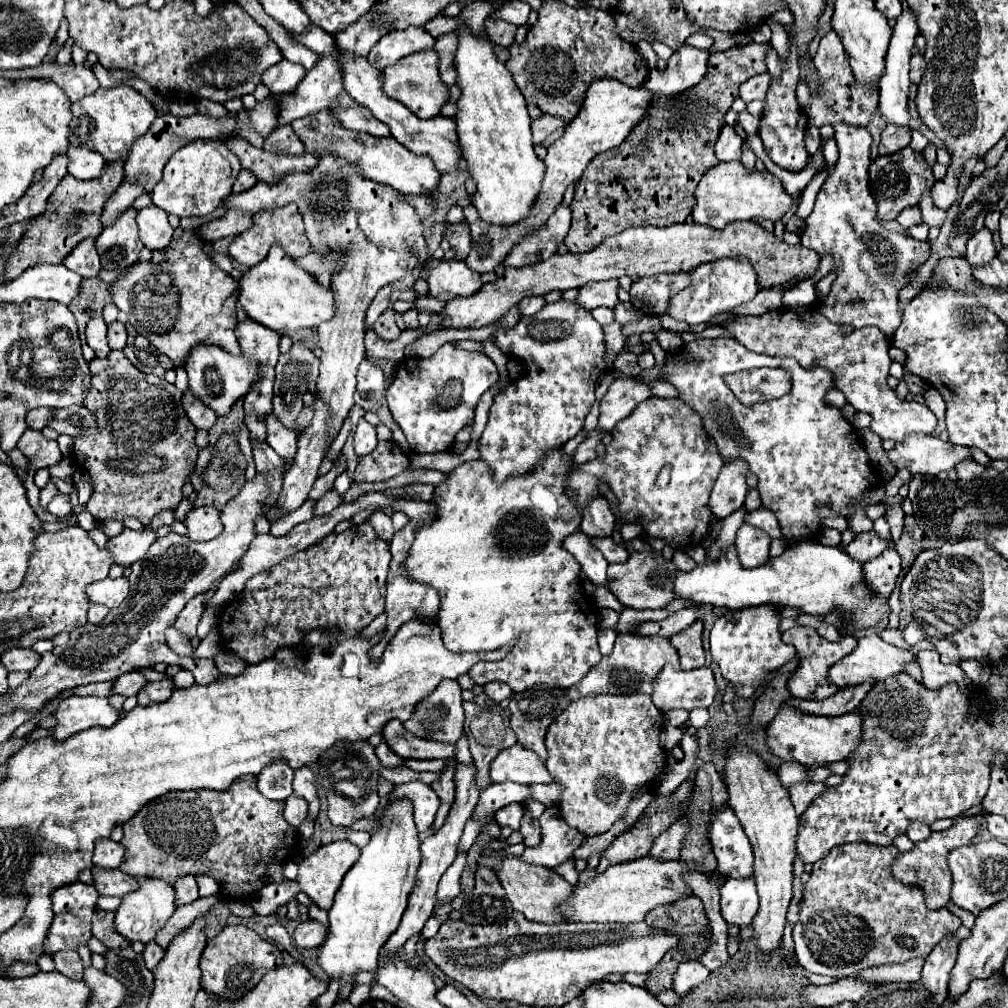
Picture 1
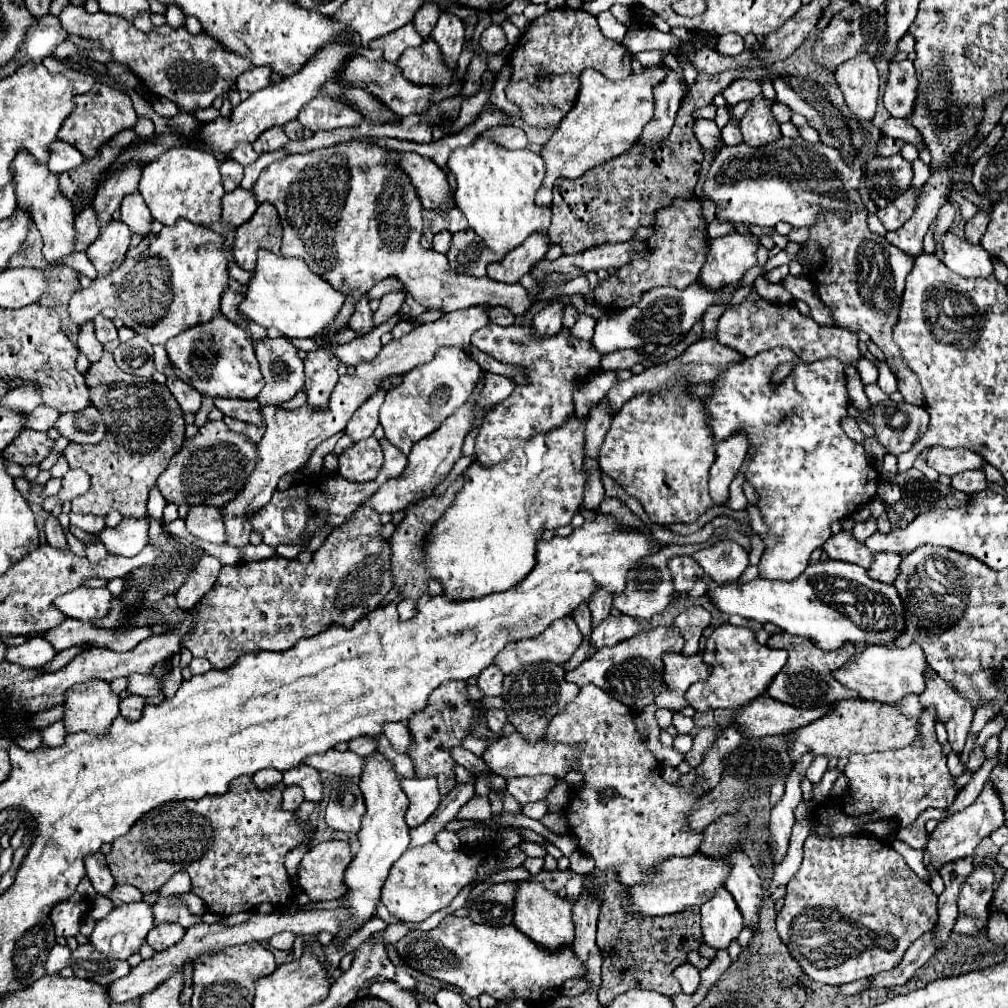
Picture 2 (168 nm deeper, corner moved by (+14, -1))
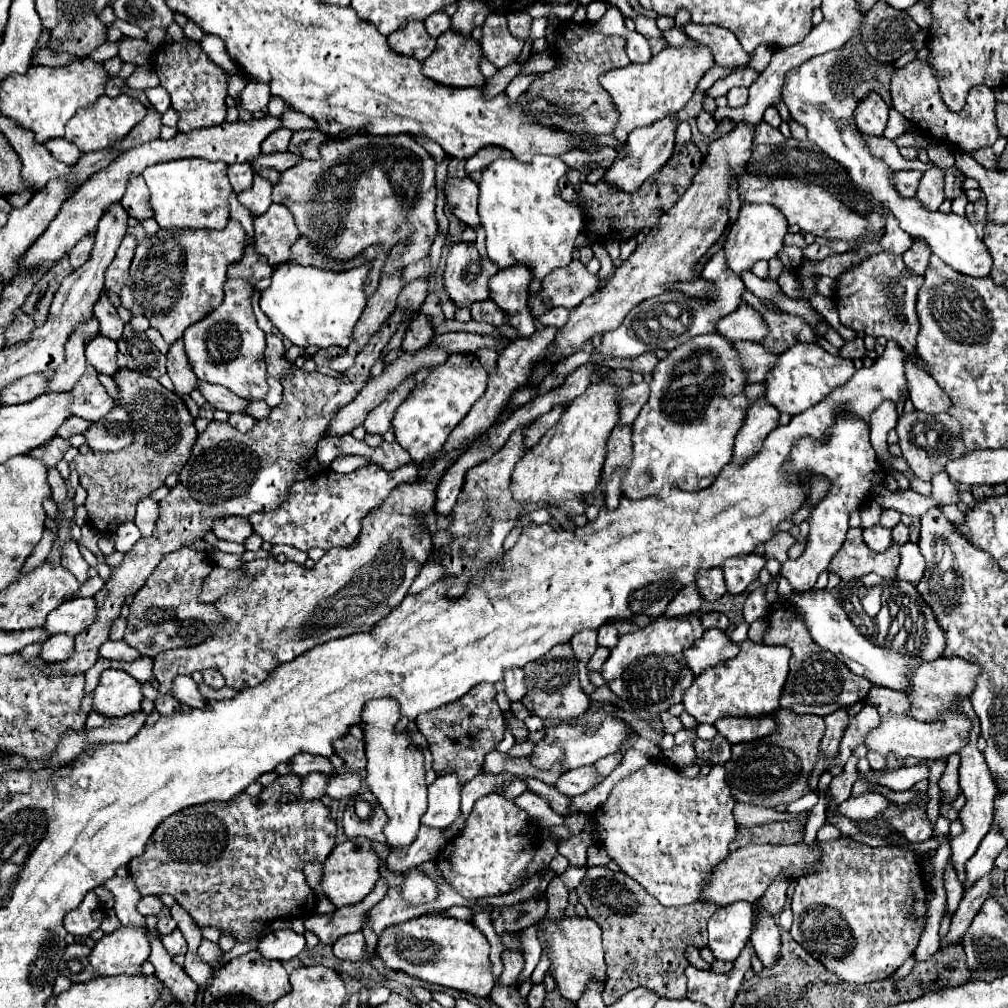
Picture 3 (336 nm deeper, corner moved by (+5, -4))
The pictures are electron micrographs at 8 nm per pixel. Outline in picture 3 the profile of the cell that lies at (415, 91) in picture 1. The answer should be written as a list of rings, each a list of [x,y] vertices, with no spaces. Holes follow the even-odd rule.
[[[449,29],[443,35],[439,35],[435,51],[423,61],[423,75],[427,75],[429,79],[441,85],[449,85],[449,87],[483,87],[485,77],[479,71],[481,59],[483,59],[481,45],[475,39],[463,37]]]

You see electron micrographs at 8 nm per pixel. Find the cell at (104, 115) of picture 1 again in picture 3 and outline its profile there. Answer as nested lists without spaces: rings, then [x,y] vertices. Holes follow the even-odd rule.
[[[103,95],[99,97],[91,107],[83,107],[83,111],[77,111],[71,121],[65,125],[65,139],[75,143],[81,153],[99,151],[105,147],[115,145],[119,139],[123,139],[143,117],[145,117],[145,105],[139,99],[133,99],[129,95],[119,95],[115,99]]]

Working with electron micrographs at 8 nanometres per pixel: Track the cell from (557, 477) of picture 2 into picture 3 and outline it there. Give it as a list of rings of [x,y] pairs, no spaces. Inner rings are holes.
[[[601,381],[597,385],[589,385],[579,399],[565,407],[563,419],[559,419],[559,423],[555,423],[555,427],[551,427],[551,431],[547,431],[547,435],[543,435],[543,439],[515,465],[511,491],[517,501],[547,501],[571,515],[585,513],[581,495],[595,489],[607,453],[607,435],[619,421],[617,393],[619,387],[609,381]]]

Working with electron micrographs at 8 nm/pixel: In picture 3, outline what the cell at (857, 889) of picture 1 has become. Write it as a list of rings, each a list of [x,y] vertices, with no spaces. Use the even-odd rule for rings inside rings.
[[[849,837],[821,843],[819,871],[801,877],[793,893],[791,937],[847,983],[891,977],[919,945],[927,919],[919,859],[907,849],[879,849]]]

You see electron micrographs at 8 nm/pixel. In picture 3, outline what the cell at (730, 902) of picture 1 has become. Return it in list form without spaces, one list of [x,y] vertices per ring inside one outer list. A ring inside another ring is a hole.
[[[745,901],[719,907],[709,919],[709,949],[715,959],[735,961],[751,935],[753,907]]]

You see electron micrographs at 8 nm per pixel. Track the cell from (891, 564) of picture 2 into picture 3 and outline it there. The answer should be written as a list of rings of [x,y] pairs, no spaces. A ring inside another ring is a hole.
[[[905,543],[901,547],[901,563],[897,569],[897,577],[903,581],[911,581],[911,583],[919,583],[919,579],[925,573],[925,559],[919,551],[917,543]]]

